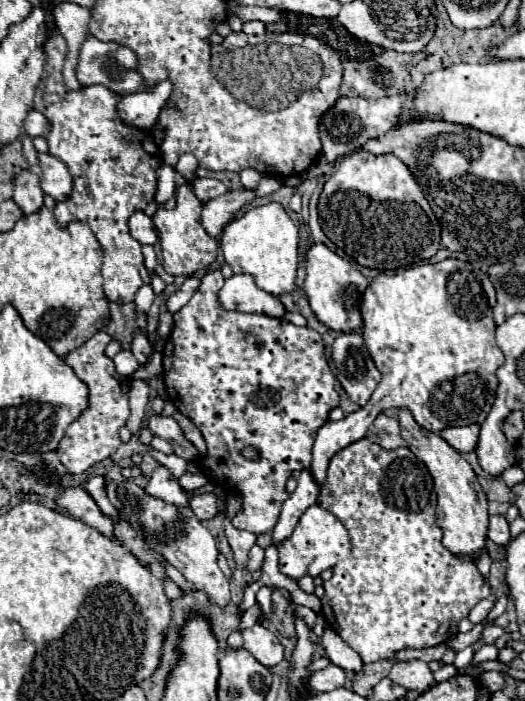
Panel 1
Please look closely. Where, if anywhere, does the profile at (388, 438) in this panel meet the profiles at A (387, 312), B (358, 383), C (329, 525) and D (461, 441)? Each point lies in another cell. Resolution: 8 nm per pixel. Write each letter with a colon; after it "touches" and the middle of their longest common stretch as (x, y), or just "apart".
A: touches (372, 422)
B: apart
C: apart
D: apart

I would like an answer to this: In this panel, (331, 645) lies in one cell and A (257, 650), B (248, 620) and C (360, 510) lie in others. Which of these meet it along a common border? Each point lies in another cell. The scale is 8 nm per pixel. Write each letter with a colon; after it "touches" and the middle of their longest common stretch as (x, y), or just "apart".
A: apart
B: apart
C: touches (348, 644)

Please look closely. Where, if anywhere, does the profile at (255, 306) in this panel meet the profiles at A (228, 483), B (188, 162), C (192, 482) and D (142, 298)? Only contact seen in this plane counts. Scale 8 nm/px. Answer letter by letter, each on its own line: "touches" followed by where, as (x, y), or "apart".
A: touches (240, 310)
B: apart
C: apart
D: apart

